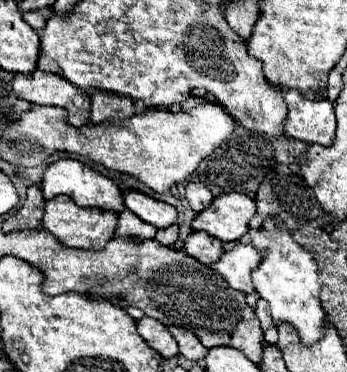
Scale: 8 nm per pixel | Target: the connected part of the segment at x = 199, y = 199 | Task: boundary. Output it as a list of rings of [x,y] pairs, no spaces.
[[[189,183],[187,189],[185,189],[185,197],[187,197],[187,201],[189,201],[189,207],[191,207],[195,213],[203,211],[203,209],[209,207],[211,201],[213,201],[211,191],[209,191],[203,183]]]

